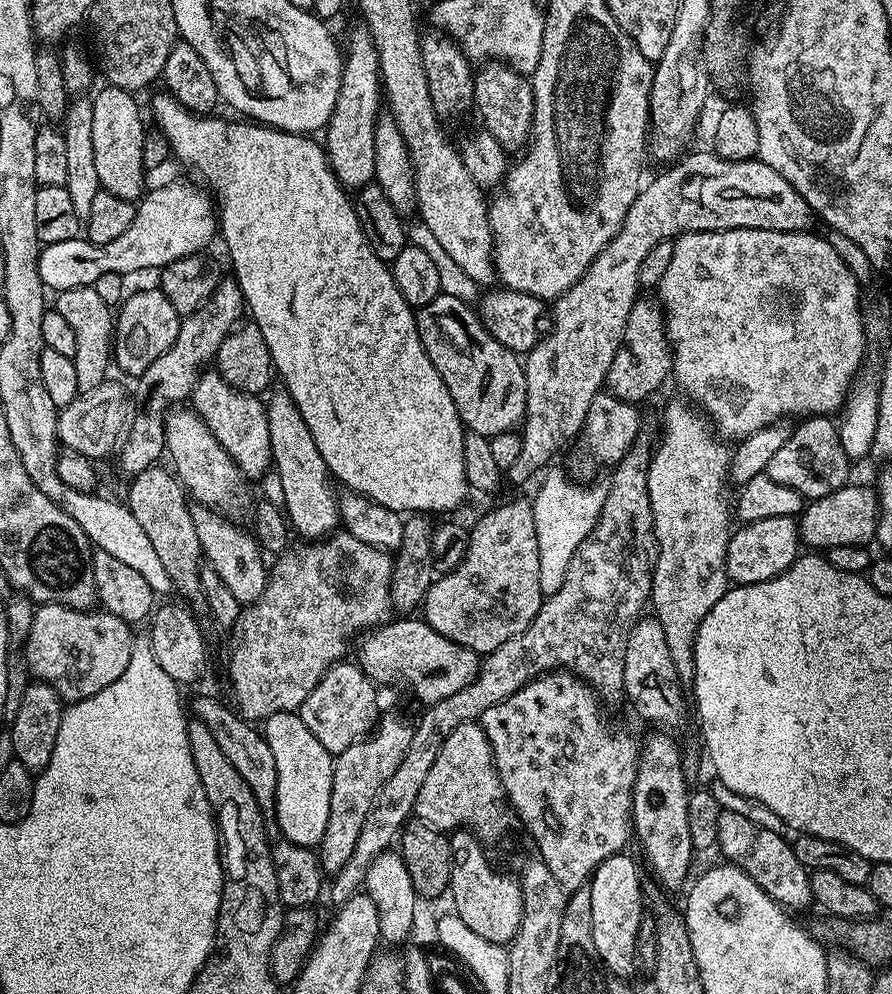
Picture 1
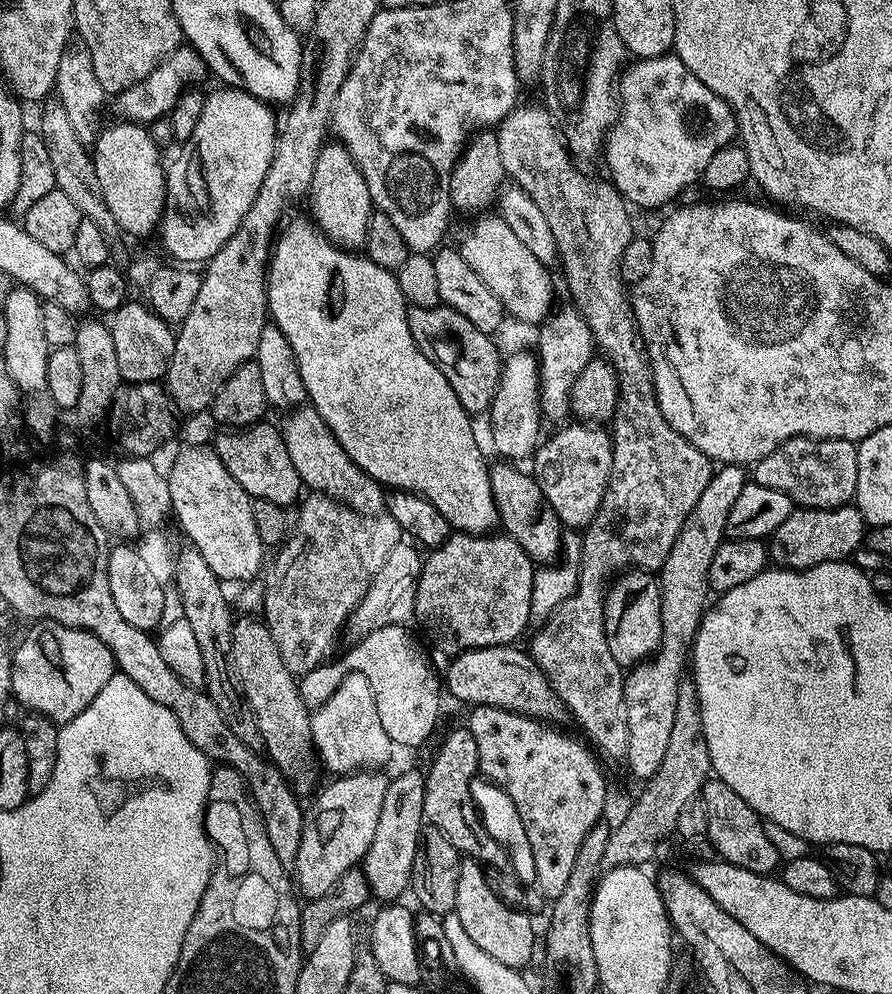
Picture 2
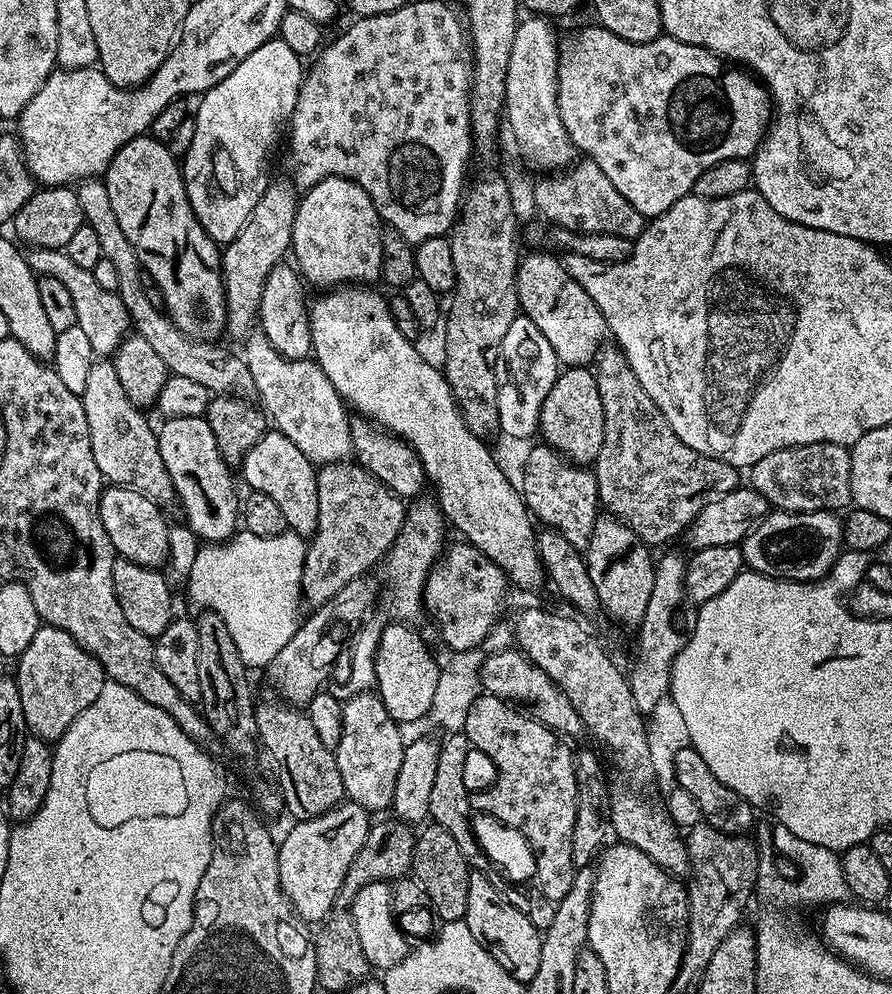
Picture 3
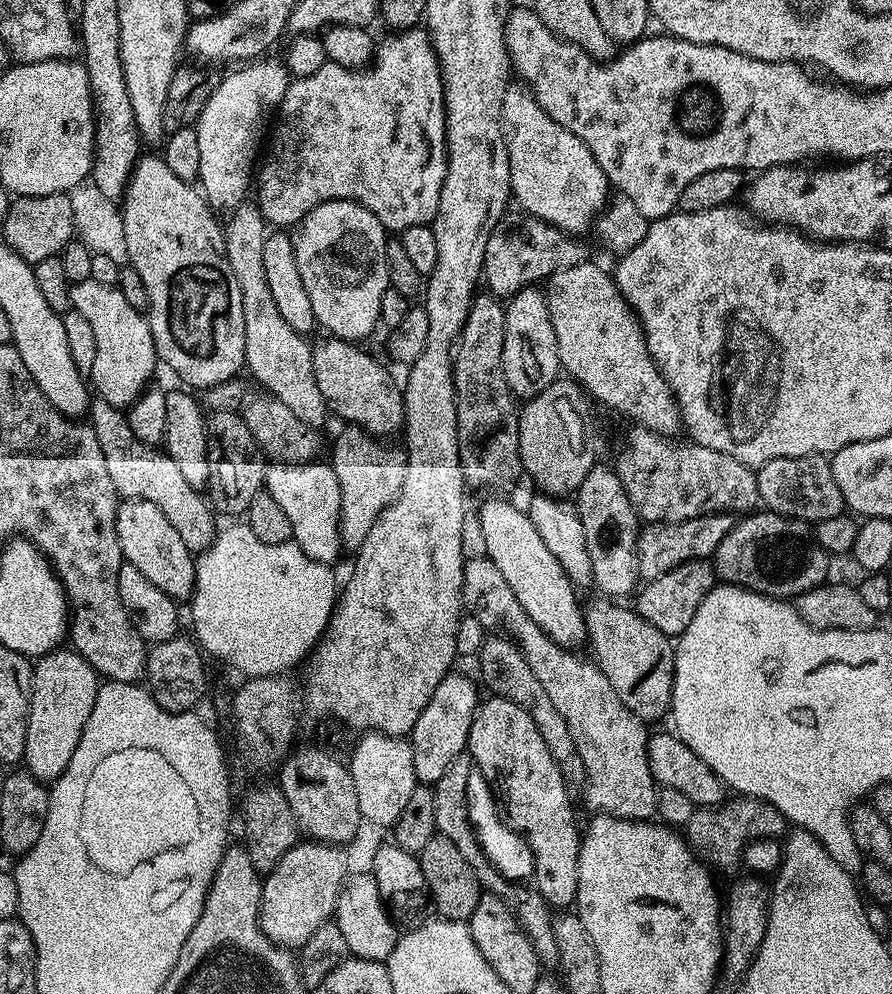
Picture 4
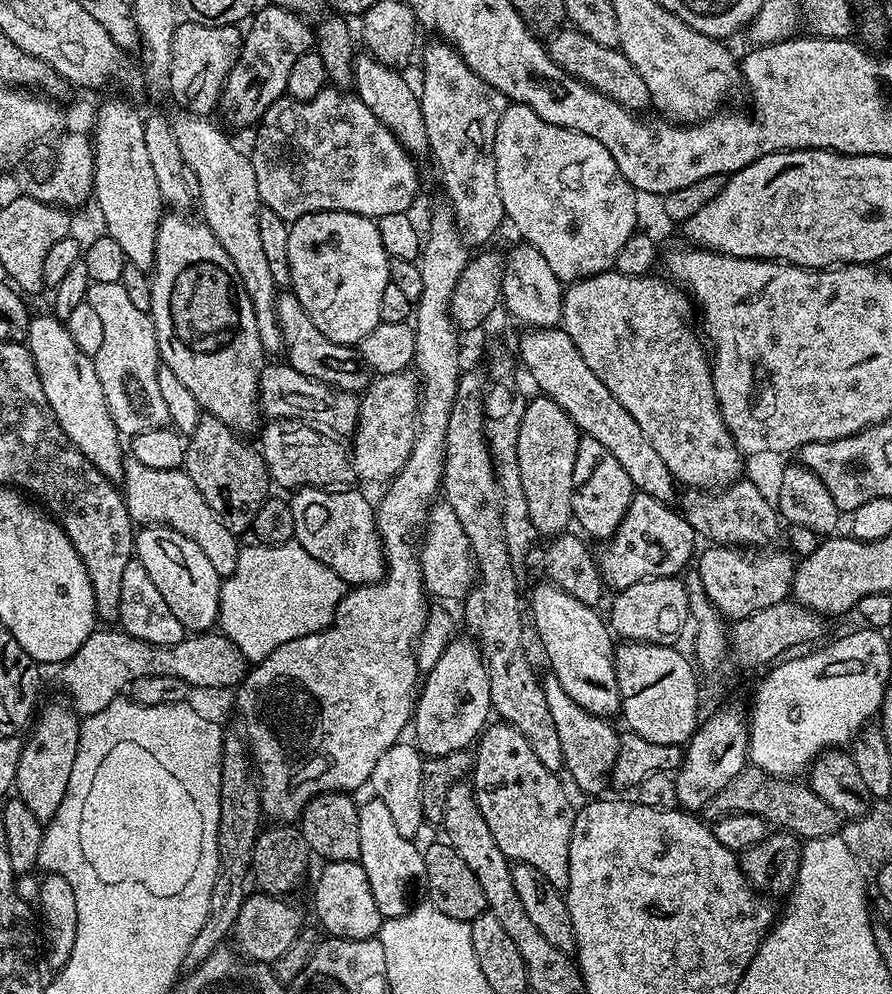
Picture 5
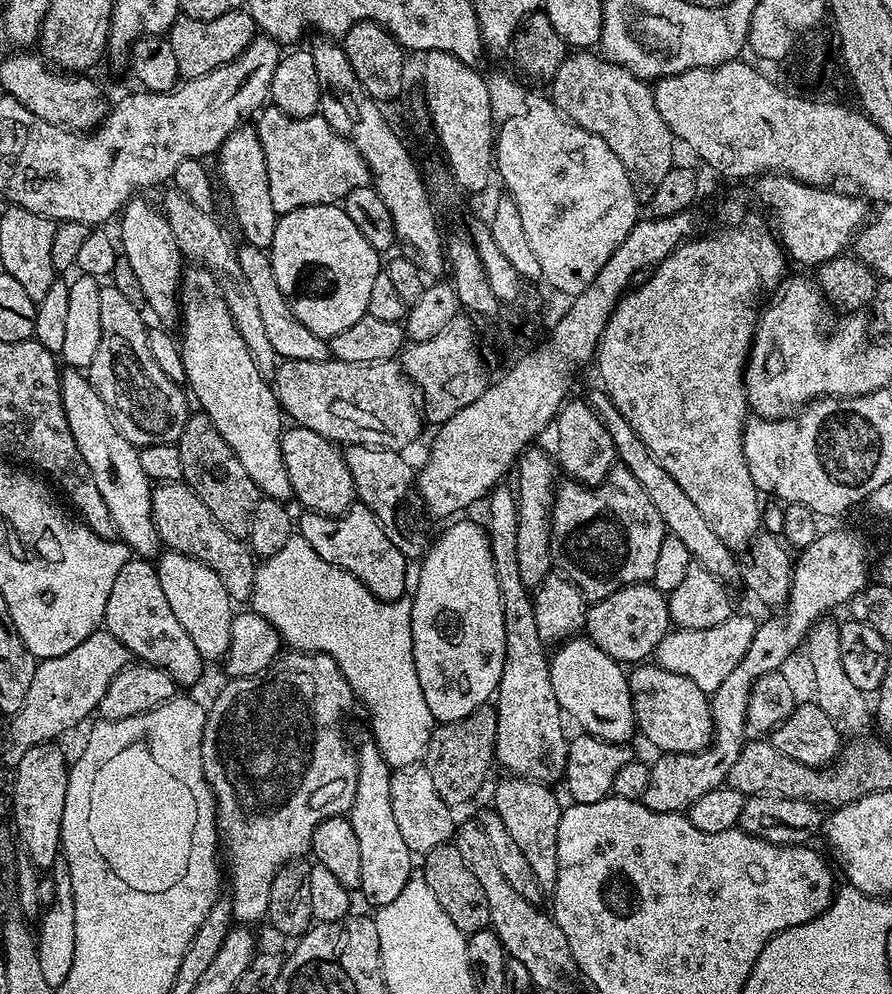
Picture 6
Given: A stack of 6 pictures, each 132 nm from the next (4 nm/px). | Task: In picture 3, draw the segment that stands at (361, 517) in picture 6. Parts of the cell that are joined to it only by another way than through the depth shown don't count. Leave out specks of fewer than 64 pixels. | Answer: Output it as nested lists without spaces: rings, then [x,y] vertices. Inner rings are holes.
[[[265,431],[263,438],[250,446],[244,455],[242,471],[251,491],[267,494],[281,508],[291,531],[303,538],[311,537],[318,522],[318,468],[308,461],[302,450],[298,450],[298,446],[294,446],[294,442],[290,442],[290,438],[286,438],[286,434]]]

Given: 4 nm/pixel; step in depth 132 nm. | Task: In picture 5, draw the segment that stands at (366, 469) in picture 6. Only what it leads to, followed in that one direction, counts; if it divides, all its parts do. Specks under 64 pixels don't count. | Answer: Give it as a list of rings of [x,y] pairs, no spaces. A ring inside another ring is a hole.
[[[440,498],[431,505],[427,532],[424,548],[422,544],[419,549],[425,589],[433,597],[441,596],[444,600],[463,601],[478,580],[476,559],[472,557],[470,538],[466,538],[466,530],[462,530],[462,522],[458,522],[458,514],[454,514],[454,509],[449,506],[447,500]]]

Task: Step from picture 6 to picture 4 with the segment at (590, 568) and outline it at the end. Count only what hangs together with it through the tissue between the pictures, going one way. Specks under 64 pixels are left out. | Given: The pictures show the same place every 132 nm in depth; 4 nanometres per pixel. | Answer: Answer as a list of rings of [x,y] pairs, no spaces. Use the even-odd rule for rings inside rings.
[[[727,512],[695,516],[681,524],[648,524],[636,541],[636,570],[645,581],[658,578],[688,560],[707,560],[718,550],[718,542],[730,534],[734,520]]]

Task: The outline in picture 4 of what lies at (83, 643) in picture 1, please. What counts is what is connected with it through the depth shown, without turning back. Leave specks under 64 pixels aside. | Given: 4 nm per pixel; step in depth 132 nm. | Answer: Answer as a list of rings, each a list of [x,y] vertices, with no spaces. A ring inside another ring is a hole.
[[[61,646],[55,652],[47,652],[35,661],[32,670],[32,701],[28,707],[26,746],[22,757],[23,767],[34,778],[55,782],[64,773],[66,766],[70,766],[70,758],[78,746],[78,738],[82,738],[82,730],[86,730],[90,710],[94,710],[94,702],[101,683],[101,677],[90,666],[90,662],[86,662],[86,658],[82,658],[67,647]]]

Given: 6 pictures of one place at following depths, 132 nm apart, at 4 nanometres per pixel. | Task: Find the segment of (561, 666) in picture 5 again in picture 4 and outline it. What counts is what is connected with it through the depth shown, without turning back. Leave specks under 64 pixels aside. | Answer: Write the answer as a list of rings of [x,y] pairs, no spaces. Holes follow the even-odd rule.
[[[508,500],[486,501],[480,508],[480,536],[484,539],[483,555],[492,560],[494,566],[498,566],[498,570],[502,570],[502,578],[506,578],[510,590],[514,590],[514,598],[518,598],[518,606],[522,606],[522,610],[526,610],[526,614],[530,614],[530,618],[534,618],[540,629],[550,638],[554,638],[554,642],[558,642],[564,648],[579,649],[579,644],[583,645],[587,641],[588,631],[584,621],[582,600],[576,597],[578,589],[570,582],[566,570],[562,570],[558,558],[550,554],[538,530],[534,530],[534,522],[530,522],[527,511],[523,507],[515,508]]]

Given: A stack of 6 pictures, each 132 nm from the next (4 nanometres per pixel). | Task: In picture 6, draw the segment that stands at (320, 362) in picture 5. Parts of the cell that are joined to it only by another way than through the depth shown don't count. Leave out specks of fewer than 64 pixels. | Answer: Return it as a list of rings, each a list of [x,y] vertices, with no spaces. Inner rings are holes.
[[[244,242],[241,245],[239,245],[236,257],[238,266],[242,266],[242,275],[246,277],[246,282],[250,286],[247,295],[252,299],[253,306],[256,307],[260,328],[264,331],[269,346],[280,355],[279,359],[281,361],[329,359],[328,340],[306,330],[306,326],[302,326],[302,322],[298,322],[298,318],[294,318],[294,310],[290,310],[282,290],[278,290],[278,281],[274,278],[271,255],[265,249],[253,244]]]

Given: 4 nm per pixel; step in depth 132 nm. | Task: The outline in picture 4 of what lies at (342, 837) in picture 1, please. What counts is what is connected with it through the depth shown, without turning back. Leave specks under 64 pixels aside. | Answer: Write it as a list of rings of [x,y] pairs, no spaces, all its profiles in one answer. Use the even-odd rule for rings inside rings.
[[[297,842],[263,877],[260,885],[260,929],[270,942],[281,948],[298,950],[318,926],[333,919],[338,894],[349,875],[348,856],[335,844]]]

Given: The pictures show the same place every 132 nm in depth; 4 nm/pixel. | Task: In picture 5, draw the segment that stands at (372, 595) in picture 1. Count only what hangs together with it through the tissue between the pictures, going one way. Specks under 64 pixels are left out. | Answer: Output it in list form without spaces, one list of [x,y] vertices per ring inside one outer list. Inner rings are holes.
[[[412,370],[377,375],[359,397],[356,431],[350,440],[352,470],[364,480],[391,481],[410,458],[420,414],[422,385]]]

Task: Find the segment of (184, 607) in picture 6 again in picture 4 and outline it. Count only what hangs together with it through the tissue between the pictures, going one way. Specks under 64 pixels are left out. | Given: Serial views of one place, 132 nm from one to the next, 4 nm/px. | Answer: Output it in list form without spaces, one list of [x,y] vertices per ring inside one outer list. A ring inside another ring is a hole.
[[[124,500],[116,509],[116,529],[120,553],[127,563],[138,566],[138,570],[142,570],[142,574],[146,574],[146,578],[150,578],[150,582],[172,600],[183,602],[191,597],[195,590],[194,554],[154,502]]]

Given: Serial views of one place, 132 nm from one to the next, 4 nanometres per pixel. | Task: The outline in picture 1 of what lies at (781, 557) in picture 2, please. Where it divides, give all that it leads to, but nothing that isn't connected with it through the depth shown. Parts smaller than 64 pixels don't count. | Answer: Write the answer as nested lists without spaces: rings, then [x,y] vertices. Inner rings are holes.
[[[849,482],[843,488],[834,490],[822,498],[805,503],[798,516],[800,539],[812,550],[827,550],[836,546],[868,546],[876,538],[876,503],[875,487]]]

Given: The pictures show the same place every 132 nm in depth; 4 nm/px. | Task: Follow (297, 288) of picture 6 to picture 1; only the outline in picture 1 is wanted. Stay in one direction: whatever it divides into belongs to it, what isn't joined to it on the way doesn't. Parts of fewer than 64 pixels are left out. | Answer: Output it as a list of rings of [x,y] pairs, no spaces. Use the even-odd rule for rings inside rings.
[[[358,26],[348,36],[348,45],[342,48],[344,65],[342,66],[342,78],[338,86],[338,102],[334,102],[332,116],[328,120],[326,135],[322,140],[323,147],[328,154],[328,165],[332,167],[332,173],[338,178],[338,182],[346,190],[358,190],[364,184],[371,184],[376,178],[376,125],[381,119],[382,113],[382,85],[380,83],[380,63],[378,62],[378,50],[374,46],[374,38],[364,26]]]

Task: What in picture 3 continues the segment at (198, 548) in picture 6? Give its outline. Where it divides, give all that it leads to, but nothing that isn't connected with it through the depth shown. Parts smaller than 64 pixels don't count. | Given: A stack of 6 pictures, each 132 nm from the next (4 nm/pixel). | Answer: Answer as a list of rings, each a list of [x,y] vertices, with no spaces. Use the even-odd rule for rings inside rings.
[[[111,359],[93,360],[80,401],[86,410],[86,426],[90,426],[90,450],[94,450],[94,462],[98,462],[105,481],[117,488],[138,490],[138,494],[150,498],[150,502],[159,504],[161,509],[168,510],[171,504],[175,505],[174,482],[170,482],[166,462],[162,462],[157,429],[151,428],[145,413],[126,398],[126,390],[122,390],[118,370]]]

